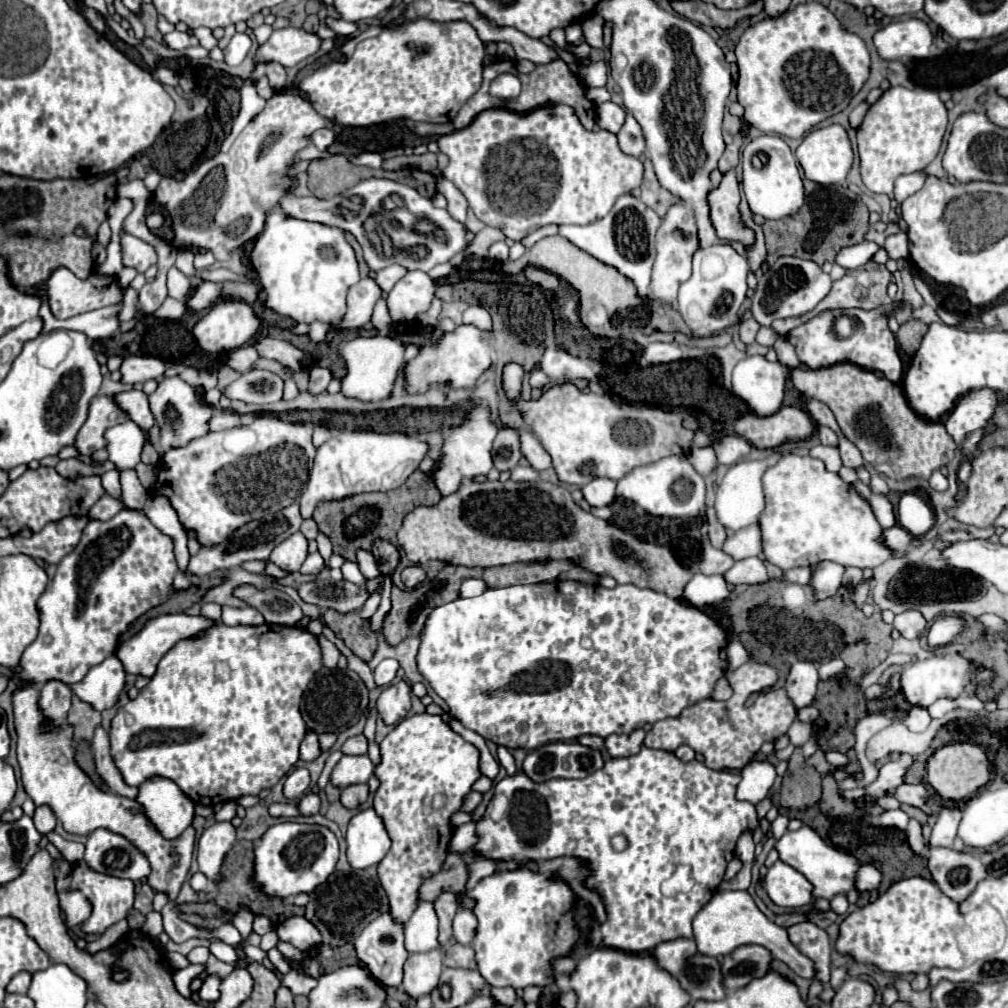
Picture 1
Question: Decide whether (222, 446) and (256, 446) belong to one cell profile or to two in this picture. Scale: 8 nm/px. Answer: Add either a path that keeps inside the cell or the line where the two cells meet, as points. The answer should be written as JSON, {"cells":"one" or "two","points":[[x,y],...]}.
{"cells":"one","points":[[240,445]]}

